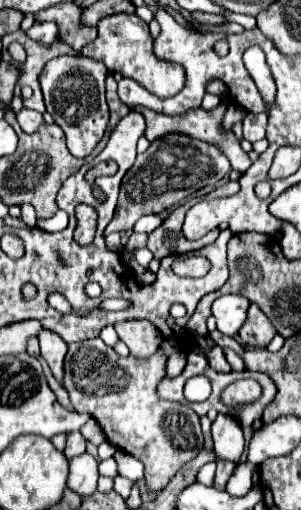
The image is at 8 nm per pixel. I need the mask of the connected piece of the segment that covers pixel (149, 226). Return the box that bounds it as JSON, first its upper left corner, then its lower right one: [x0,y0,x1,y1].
[134,215,162,233]

